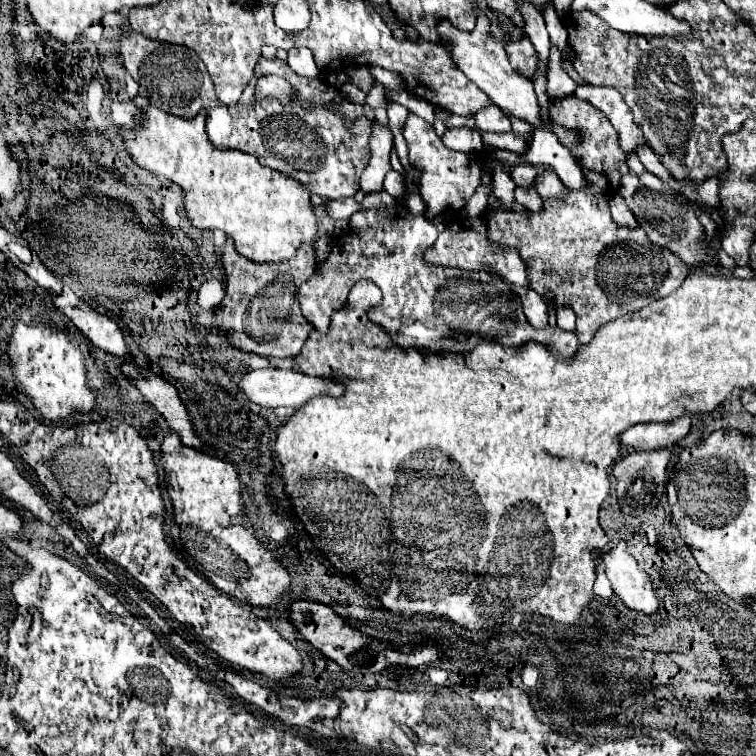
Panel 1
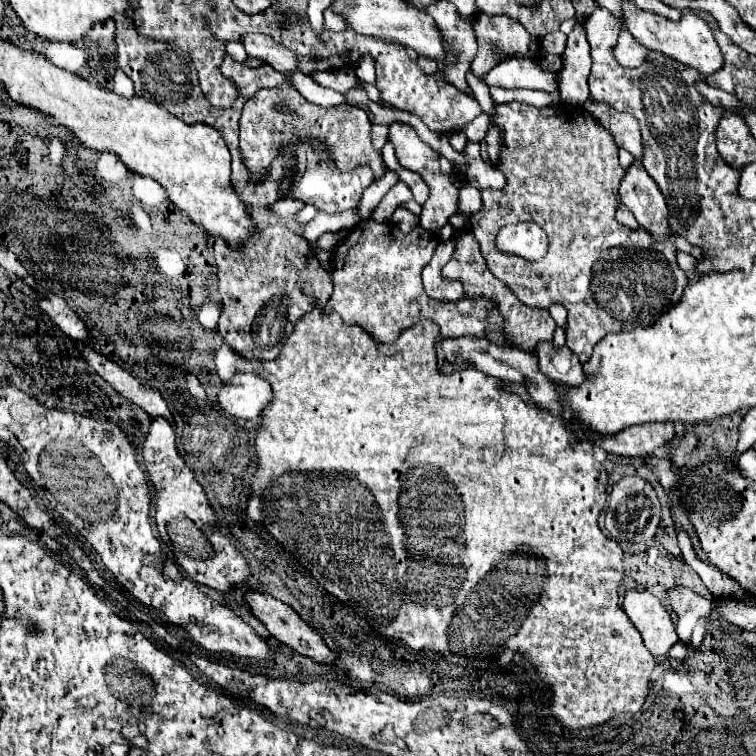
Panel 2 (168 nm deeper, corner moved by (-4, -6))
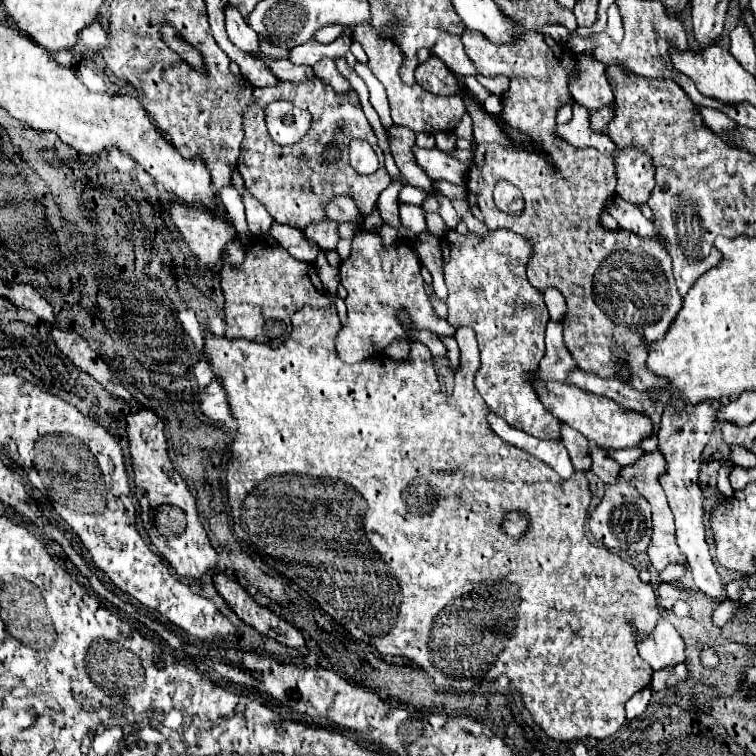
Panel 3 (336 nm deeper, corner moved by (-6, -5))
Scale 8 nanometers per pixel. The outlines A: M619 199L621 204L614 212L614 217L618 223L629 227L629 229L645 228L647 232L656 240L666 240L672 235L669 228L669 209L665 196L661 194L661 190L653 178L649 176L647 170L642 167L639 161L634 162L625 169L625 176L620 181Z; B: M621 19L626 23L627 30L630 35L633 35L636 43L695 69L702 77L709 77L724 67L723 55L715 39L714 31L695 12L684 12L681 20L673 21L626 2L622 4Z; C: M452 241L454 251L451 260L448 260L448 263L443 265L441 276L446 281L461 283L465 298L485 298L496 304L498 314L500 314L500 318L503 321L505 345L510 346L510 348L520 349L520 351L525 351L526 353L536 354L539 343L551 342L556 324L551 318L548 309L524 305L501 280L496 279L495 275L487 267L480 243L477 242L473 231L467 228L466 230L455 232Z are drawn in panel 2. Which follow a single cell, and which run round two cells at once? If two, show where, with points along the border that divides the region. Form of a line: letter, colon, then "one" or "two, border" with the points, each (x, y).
A: two, border (621, 204), (631, 213), (640, 227)
B: one
C: one

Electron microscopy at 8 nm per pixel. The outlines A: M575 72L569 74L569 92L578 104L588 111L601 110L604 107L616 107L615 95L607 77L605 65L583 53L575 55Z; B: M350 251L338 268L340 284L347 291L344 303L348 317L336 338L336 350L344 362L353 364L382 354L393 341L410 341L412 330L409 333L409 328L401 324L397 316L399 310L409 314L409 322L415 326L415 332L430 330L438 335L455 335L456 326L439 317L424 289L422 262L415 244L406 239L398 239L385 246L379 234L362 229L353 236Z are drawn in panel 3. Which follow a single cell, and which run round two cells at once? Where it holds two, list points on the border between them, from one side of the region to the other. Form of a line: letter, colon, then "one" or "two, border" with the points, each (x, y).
A: one
B: one

